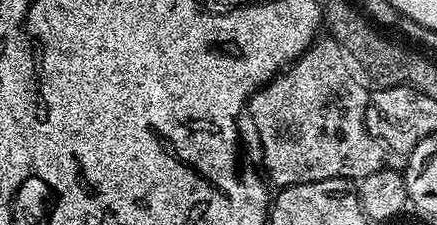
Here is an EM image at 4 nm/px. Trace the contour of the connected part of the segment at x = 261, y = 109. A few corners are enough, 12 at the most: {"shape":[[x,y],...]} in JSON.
{"shape":[[316,40],[246,102],[275,187],[384,168],[361,87]]}

